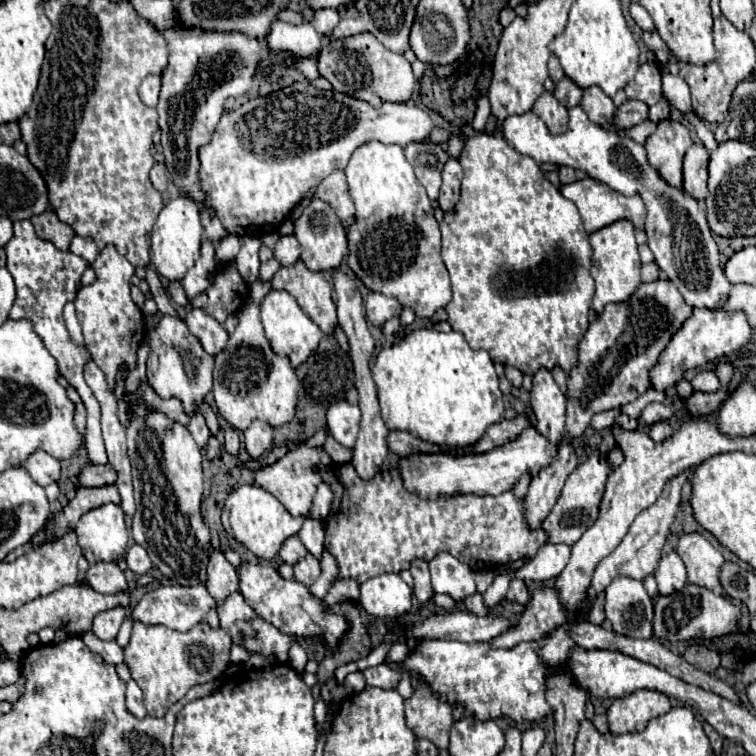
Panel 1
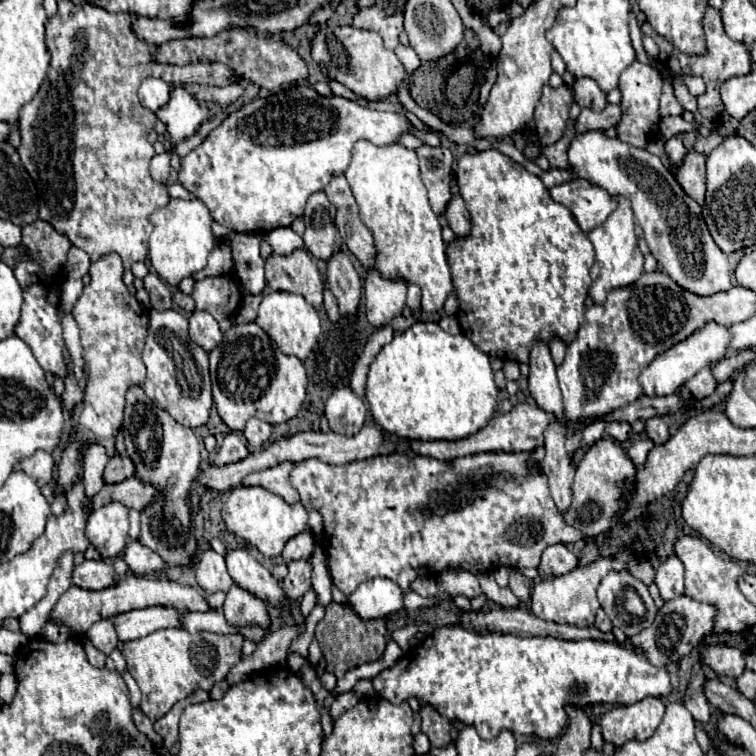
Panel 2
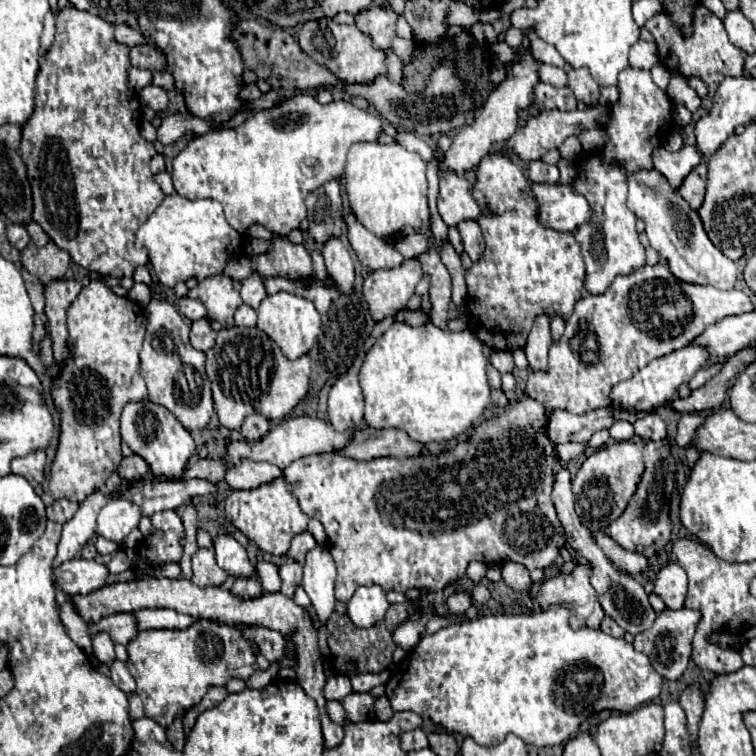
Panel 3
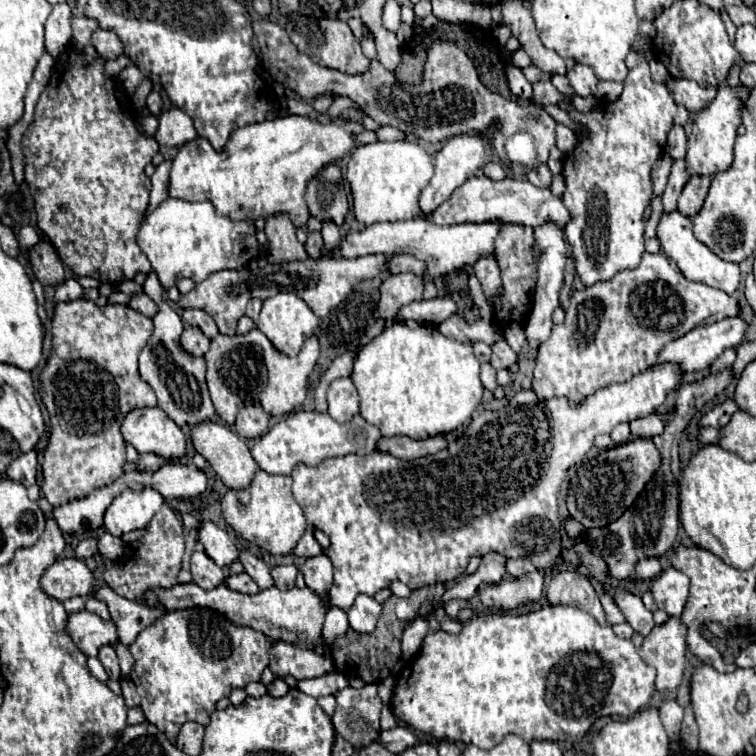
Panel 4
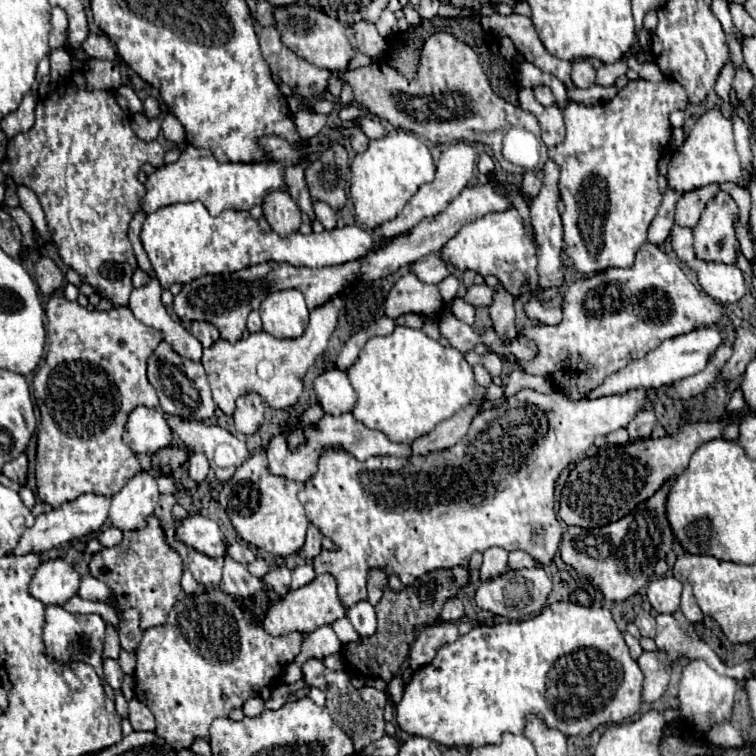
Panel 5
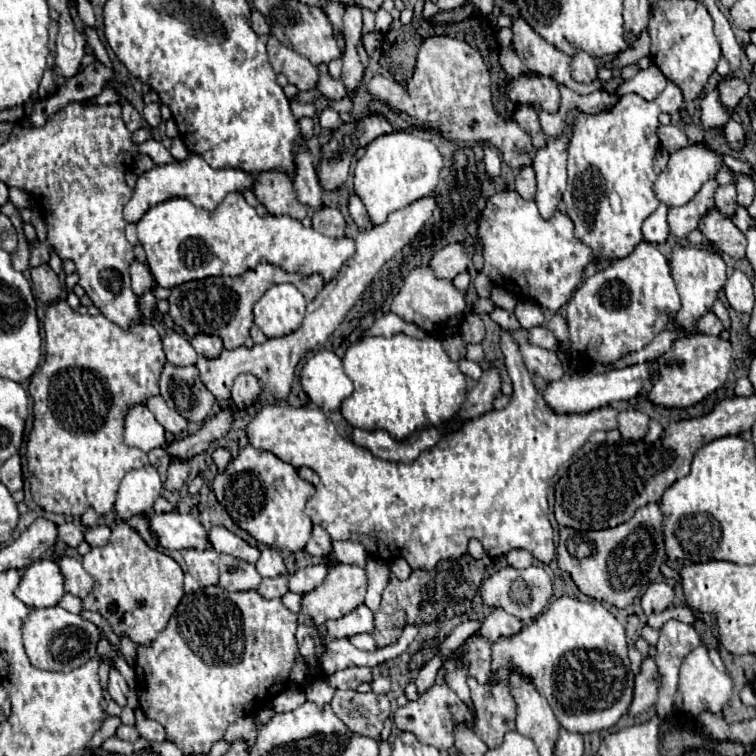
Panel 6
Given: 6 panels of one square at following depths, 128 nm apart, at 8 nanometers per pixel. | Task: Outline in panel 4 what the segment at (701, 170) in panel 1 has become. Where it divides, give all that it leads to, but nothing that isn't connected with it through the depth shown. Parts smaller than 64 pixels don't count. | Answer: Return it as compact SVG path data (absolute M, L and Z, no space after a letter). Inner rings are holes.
M690 176L686 182L680 198L678 198L678 208L686 216L696 216L704 204L704 198L710 188L710 178L708 176Z

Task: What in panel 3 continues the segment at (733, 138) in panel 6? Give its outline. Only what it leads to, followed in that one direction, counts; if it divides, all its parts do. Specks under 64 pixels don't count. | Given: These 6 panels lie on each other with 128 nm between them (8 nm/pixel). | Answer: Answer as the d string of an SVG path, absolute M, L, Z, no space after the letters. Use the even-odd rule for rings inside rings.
M672 75L670 86L668 86L668 96L676 102L676 105L683 105L692 113L700 108L700 98L688 85L686 78L681 75Z

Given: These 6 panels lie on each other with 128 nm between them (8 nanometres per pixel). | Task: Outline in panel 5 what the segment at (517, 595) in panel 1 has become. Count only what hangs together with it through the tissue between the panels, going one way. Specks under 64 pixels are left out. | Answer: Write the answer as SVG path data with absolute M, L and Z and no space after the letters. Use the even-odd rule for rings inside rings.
M516 550L516 552L510 552L508 566L510 566L512 570L522 570L522 568L534 568L534 566L536 566L536 562L534 562L534 558L532 558L532 556L528 556L526 552Z

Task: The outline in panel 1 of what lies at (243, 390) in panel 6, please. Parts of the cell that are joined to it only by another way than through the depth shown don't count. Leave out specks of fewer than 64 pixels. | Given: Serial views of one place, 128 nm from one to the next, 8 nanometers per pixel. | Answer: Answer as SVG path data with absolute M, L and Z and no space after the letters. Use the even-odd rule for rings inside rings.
M254 420L250 424L250 428L244 432L246 436L246 452L250 454L250 458L260 458L264 456L270 448L272 448L272 426L264 424L260 420Z

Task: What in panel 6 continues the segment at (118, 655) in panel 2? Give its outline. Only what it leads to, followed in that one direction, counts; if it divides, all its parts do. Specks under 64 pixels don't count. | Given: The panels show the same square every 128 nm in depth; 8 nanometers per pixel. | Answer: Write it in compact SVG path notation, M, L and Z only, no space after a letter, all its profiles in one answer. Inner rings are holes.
M136 708L134 714L136 714L136 724L134 724L134 726L136 726L136 730L140 732L142 738L152 740L152 742L164 742L164 740L166 740L164 728L162 728L156 720L148 718L140 708Z

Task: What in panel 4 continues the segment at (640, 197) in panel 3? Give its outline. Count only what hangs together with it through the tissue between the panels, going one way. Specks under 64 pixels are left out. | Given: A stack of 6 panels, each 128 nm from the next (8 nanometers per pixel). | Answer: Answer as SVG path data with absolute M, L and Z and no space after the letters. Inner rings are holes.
M678 210L672 212L662 212L660 222L656 226L656 238L660 240L660 246L664 250L664 254L676 262L676 266L680 268L680 272L688 278L688 280L696 280L696 282L704 282L712 288L718 288L722 292L734 294L738 284L740 284L740 268L734 262L726 262L722 258L718 258L706 244L702 244L694 232L692 232L692 218L684 216Z

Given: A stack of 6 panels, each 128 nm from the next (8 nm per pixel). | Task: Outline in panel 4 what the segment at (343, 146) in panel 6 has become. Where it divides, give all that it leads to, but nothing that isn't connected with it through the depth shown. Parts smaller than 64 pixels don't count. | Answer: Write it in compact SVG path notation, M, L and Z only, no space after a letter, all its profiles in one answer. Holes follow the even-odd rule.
M336 164L326 166L310 180L306 190L306 204L310 214L320 222L334 222L336 226L344 224L348 212L348 198L344 192L344 182L340 168Z

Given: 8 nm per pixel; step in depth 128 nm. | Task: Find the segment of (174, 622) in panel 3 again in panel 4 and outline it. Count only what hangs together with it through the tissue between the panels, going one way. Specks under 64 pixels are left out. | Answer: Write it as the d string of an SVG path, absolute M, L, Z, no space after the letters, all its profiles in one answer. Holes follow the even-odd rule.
M108 586L98 588L94 594L100 600L106 600L108 602L110 614L116 620L116 626L118 626L118 638L126 646L130 646L132 640L136 640L136 636L144 628L148 628L158 618L162 618L164 614L168 614L164 608L154 608L154 606L146 606L146 604L138 604L138 602L126 600L126 598L118 596Z

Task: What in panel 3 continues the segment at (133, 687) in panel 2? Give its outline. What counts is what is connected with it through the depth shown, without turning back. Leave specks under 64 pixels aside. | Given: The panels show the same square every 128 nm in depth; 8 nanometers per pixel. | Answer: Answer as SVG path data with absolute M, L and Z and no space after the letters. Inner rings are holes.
M130 692L130 718L136 720L136 718L142 718L144 716L144 706L142 706L142 700L136 692Z

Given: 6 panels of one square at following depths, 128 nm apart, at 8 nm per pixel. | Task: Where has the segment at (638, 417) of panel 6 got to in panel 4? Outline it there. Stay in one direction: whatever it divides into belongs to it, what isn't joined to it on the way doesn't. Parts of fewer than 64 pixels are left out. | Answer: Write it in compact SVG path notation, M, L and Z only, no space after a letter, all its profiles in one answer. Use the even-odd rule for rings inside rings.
M650 414L650 416L644 416L644 418L632 420L630 430L632 430L634 438L654 438L654 436L662 434L664 424L662 424L658 414Z

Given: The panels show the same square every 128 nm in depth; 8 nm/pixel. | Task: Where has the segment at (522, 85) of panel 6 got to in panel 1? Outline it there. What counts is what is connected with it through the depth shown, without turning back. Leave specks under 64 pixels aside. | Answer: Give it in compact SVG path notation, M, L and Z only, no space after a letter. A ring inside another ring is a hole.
M544 92L532 106L532 112L536 112L550 132L564 132L568 128L568 110L550 94Z

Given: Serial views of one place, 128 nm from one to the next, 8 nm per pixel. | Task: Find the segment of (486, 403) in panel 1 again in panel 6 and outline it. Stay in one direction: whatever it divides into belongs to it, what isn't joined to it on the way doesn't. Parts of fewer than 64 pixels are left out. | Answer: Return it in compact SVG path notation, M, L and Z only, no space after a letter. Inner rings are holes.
M398 334L398 340L396 336L366 336L346 350L344 372L354 382L354 394L344 400L340 410L346 422L354 428L362 428L368 432L386 430L394 440L404 440L416 430L438 426L450 420L466 400L466 376L460 372L458 364L450 360L442 344L432 336L424 340L406 334Z

